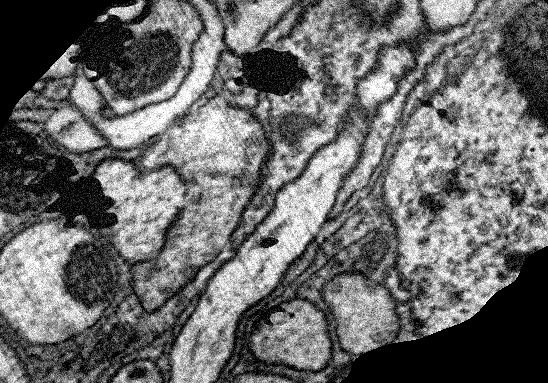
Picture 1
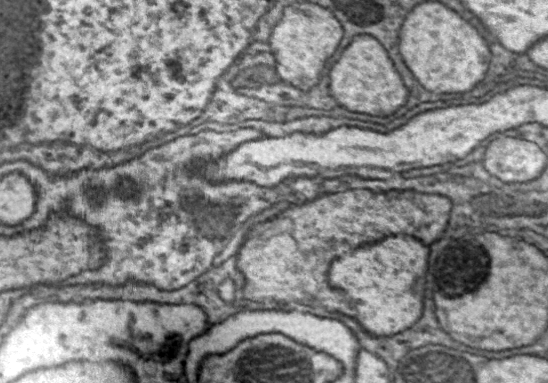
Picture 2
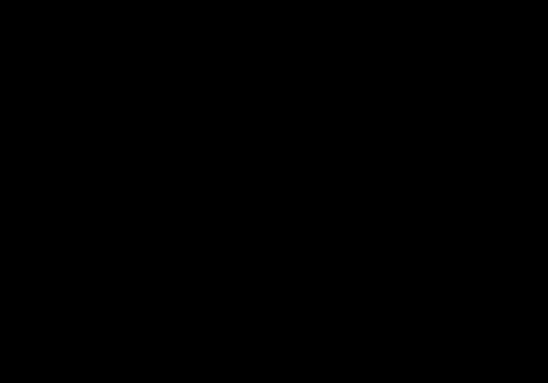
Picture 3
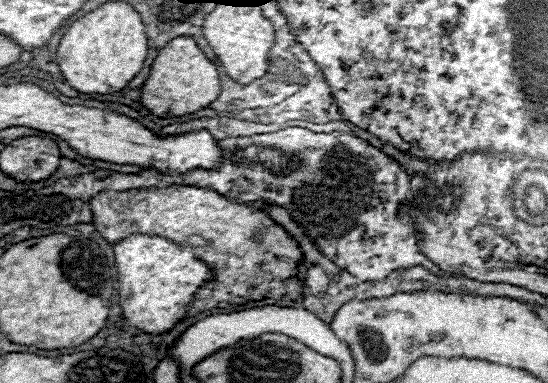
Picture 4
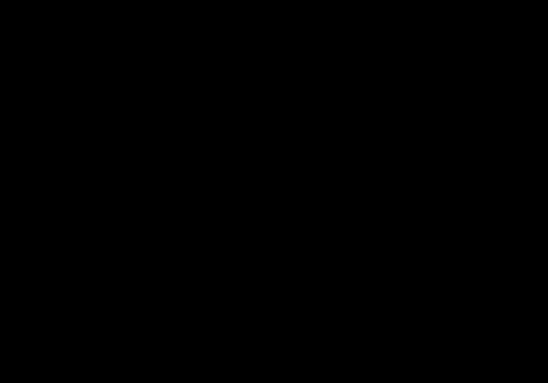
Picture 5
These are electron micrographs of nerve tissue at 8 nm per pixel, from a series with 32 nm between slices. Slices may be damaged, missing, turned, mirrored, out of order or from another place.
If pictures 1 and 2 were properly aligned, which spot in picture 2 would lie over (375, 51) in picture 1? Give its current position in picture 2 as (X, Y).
(102, 214)

